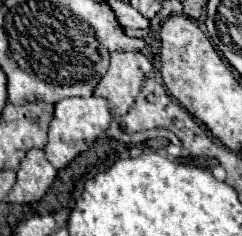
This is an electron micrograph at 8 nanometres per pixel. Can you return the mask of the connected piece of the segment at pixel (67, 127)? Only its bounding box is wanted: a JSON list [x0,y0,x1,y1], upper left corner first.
[43,96,113,170]

